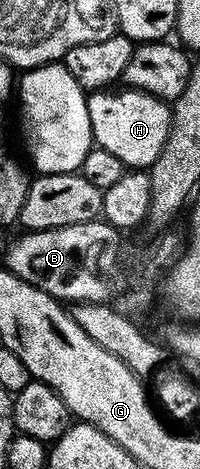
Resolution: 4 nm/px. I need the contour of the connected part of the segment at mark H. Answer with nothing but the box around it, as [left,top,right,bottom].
[88,87,172,169]

